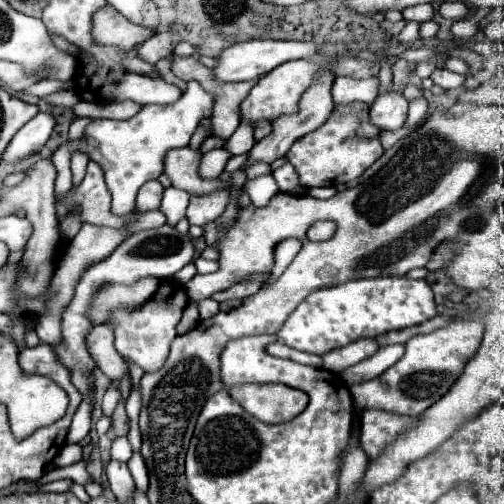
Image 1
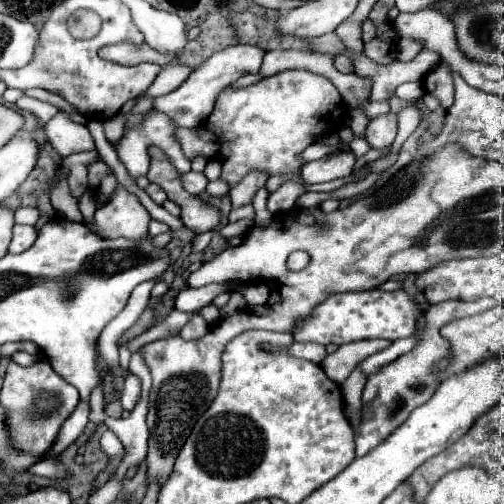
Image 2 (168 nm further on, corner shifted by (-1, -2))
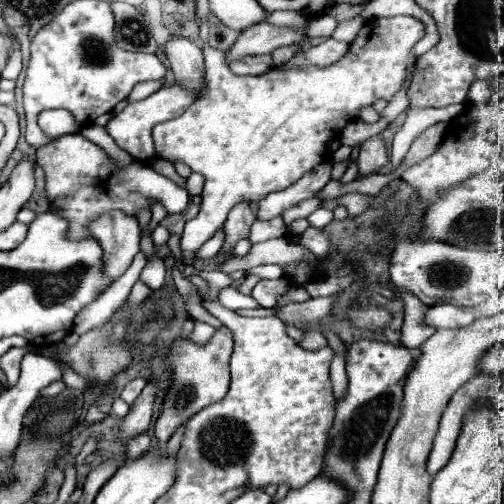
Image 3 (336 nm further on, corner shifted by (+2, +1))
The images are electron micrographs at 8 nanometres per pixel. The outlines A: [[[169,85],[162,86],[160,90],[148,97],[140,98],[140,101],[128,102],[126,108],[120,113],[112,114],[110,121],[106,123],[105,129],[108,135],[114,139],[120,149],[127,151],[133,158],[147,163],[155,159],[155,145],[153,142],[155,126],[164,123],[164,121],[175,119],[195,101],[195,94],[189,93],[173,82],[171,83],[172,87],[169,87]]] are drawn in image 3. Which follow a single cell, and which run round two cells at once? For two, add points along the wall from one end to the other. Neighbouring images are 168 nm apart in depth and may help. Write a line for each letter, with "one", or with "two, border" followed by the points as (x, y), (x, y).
A: one

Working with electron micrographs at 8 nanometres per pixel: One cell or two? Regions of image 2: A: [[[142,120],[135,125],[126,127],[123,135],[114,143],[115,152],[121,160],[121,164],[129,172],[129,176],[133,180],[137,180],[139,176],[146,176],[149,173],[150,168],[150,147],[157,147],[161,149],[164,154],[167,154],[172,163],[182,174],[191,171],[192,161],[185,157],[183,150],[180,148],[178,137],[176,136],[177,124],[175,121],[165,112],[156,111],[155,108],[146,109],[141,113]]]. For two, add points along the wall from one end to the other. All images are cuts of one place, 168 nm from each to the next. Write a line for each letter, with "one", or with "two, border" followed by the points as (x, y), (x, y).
A: one

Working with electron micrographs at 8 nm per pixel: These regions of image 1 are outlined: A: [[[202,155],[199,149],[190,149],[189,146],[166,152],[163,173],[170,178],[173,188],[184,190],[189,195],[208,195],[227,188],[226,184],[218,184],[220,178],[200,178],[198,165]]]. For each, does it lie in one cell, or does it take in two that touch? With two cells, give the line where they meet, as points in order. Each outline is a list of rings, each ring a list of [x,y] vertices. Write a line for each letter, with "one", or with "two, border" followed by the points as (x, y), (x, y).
A: one

